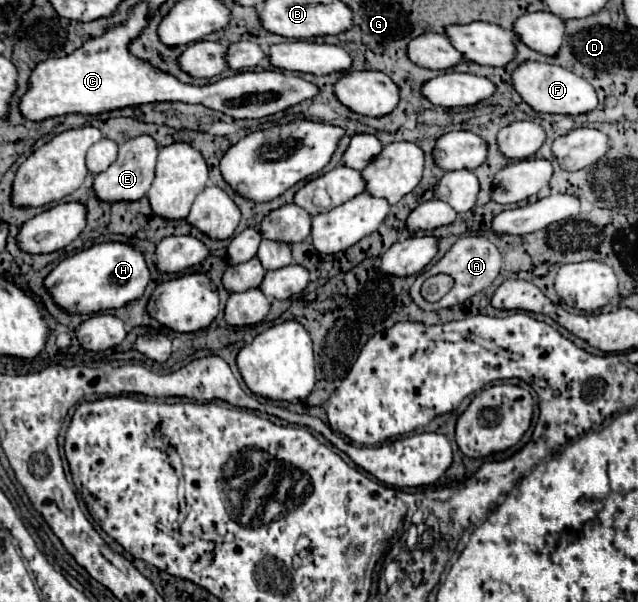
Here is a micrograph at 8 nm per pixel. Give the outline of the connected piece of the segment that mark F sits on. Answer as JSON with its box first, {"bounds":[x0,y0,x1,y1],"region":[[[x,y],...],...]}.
{"bounds":[511,60,597,114],"region":[[[525,60],[511,72],[513,90],[539,114],[583,114],[597,106],[597,94],[593,86],[581,76],[553,64]]]}

